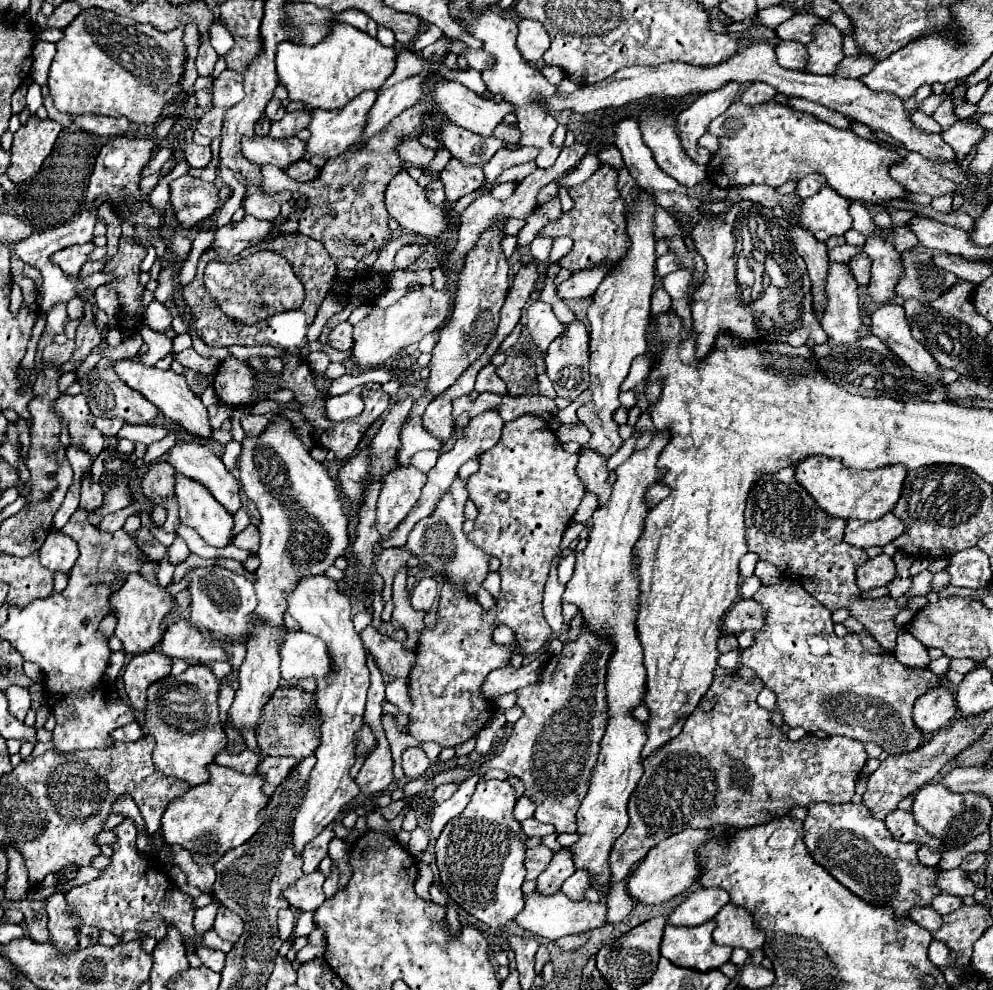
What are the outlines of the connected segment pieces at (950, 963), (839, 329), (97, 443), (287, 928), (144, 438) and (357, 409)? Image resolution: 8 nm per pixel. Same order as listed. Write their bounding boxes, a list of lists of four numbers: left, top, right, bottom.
[[930,939,956,967],[820,263,862,347],[54,394,106,459],[278,909,296,941],[116,424,170,446],[326,391,364,423]]

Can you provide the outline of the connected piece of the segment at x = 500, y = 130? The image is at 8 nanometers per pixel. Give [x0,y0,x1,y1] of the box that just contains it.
[494,123,520,145]

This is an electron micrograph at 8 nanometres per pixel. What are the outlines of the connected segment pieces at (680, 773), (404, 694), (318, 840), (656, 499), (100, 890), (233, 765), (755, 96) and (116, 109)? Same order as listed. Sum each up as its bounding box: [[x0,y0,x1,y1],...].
[[610,667,868,883],[386,679,412,713],[302,827,334,875],[646,483,670,507],[66,817,234,953],[214,747,260,775],[740,83,778,105],[48,7,184,123]]

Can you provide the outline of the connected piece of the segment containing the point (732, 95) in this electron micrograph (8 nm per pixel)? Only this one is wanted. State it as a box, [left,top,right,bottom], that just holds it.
[680,83,742,165]

